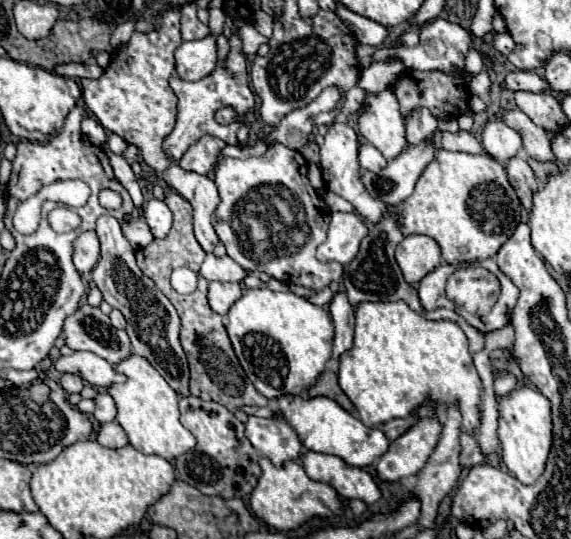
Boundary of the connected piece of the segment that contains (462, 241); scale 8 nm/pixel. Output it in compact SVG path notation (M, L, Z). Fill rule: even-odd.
M436 150L434 162L422 172L416 190L400 204L402 234L424 234L434 238L442 248L442 258L456 266L460 262L482 262L494 258L500 246L514 234L522 204L508 182L506 170L488 154L474 156L466 152ZM494 206L494 220L486 216L486 208Z

